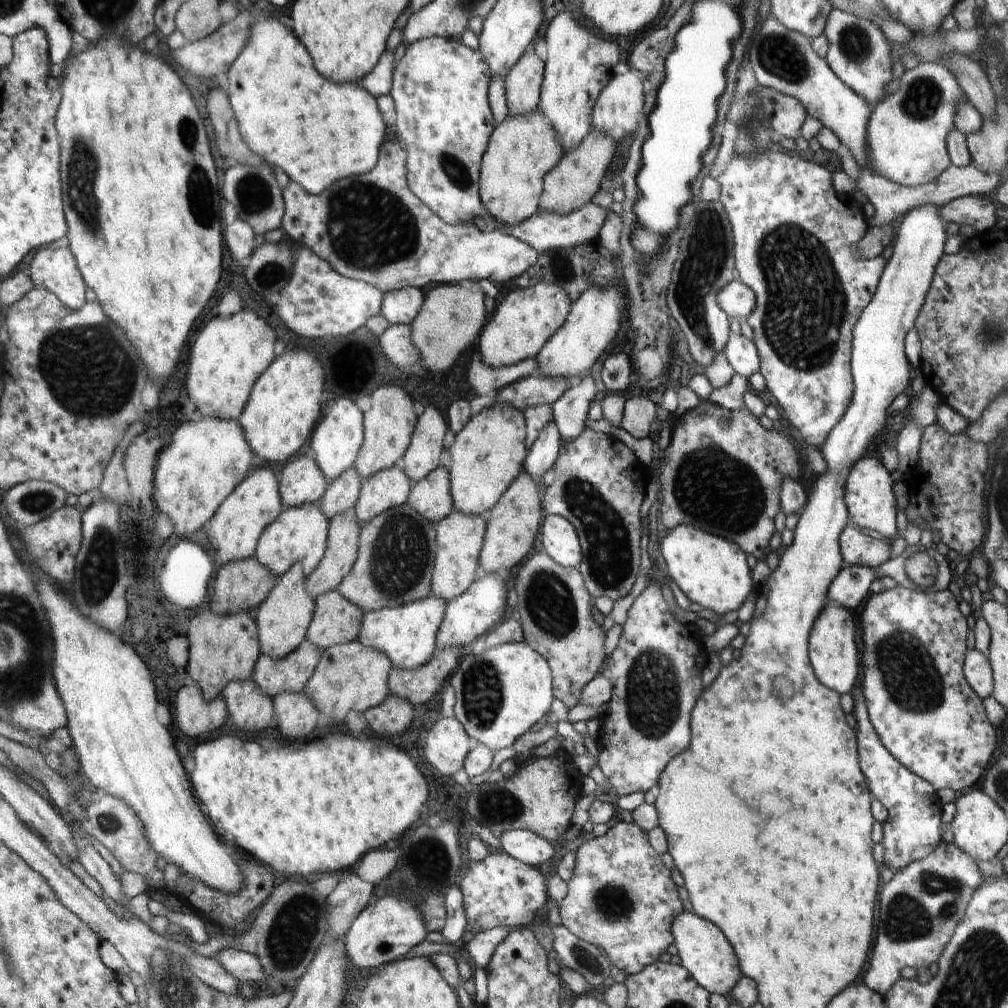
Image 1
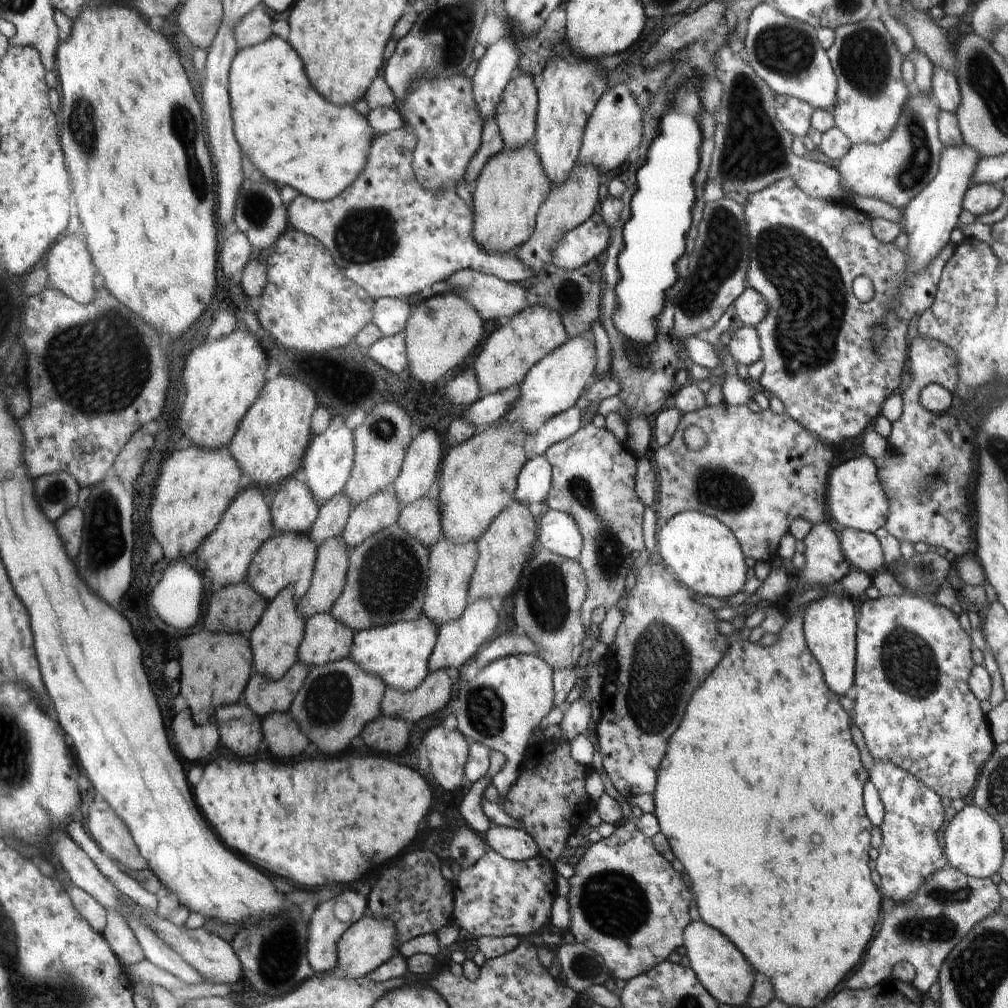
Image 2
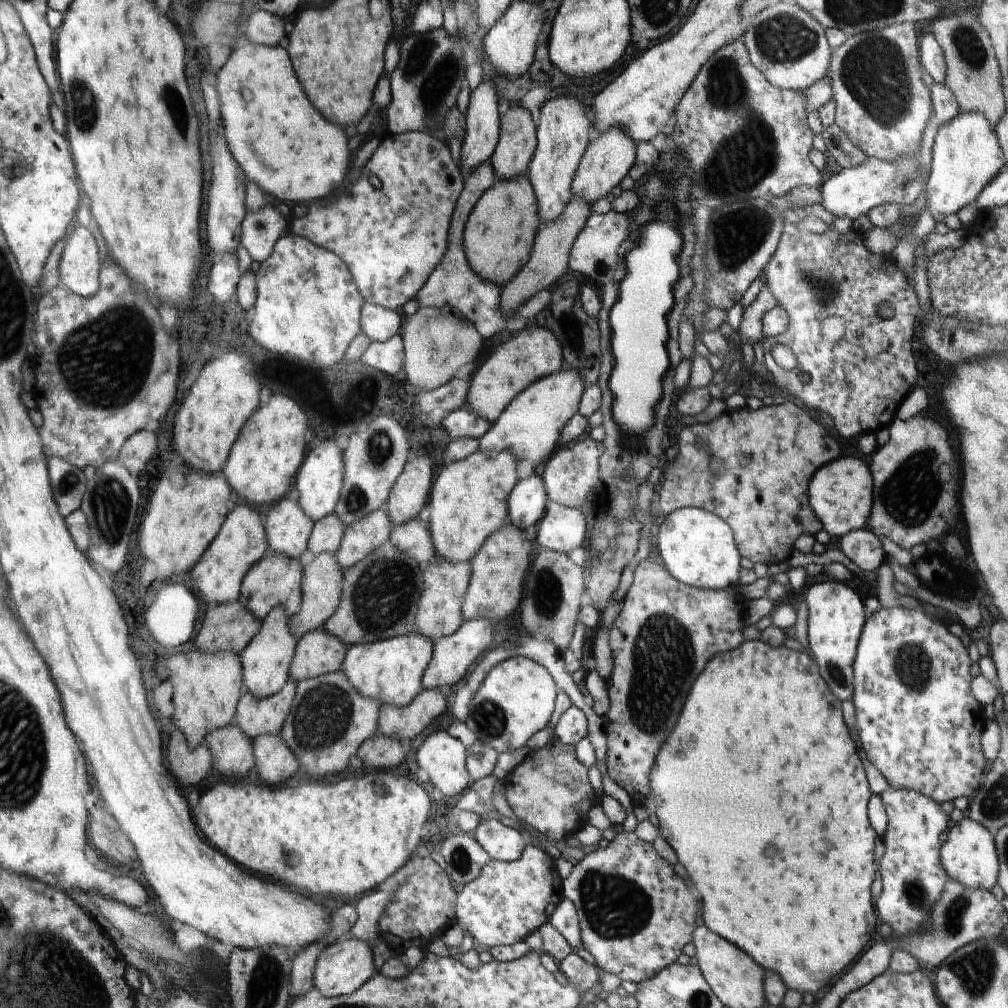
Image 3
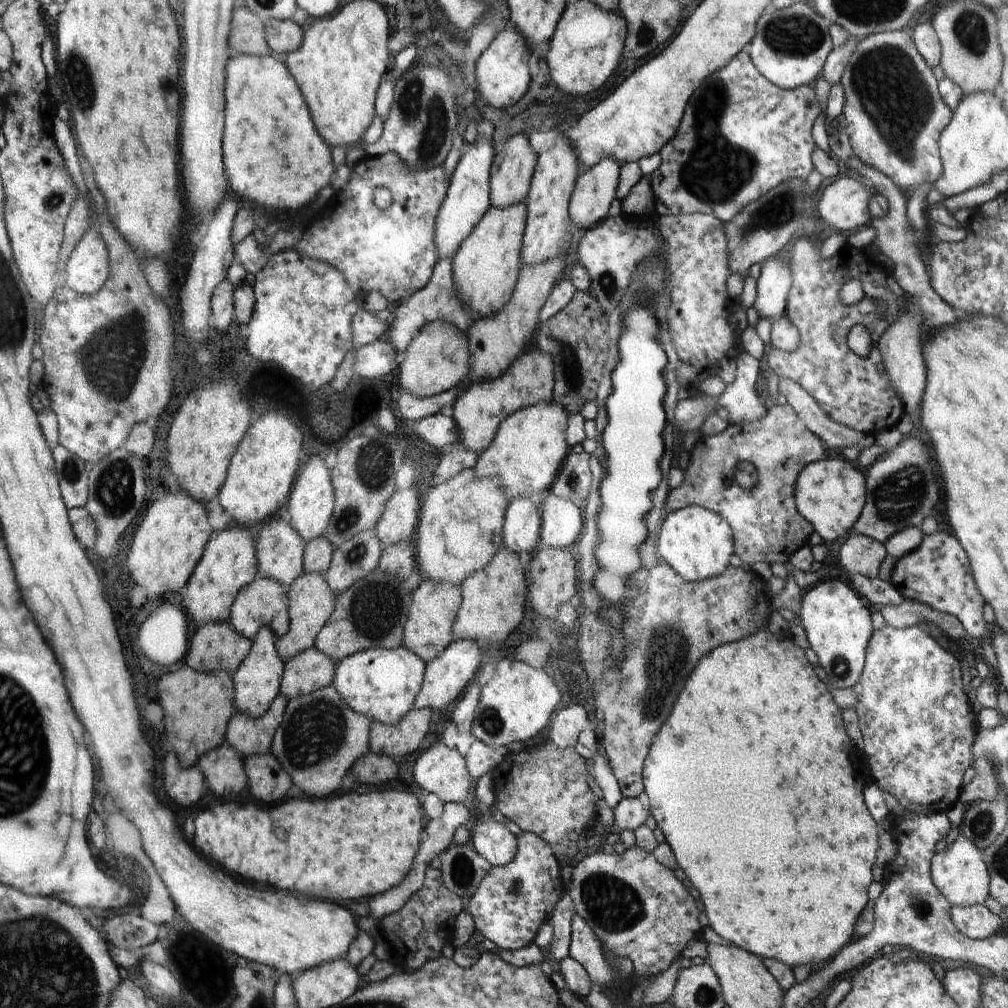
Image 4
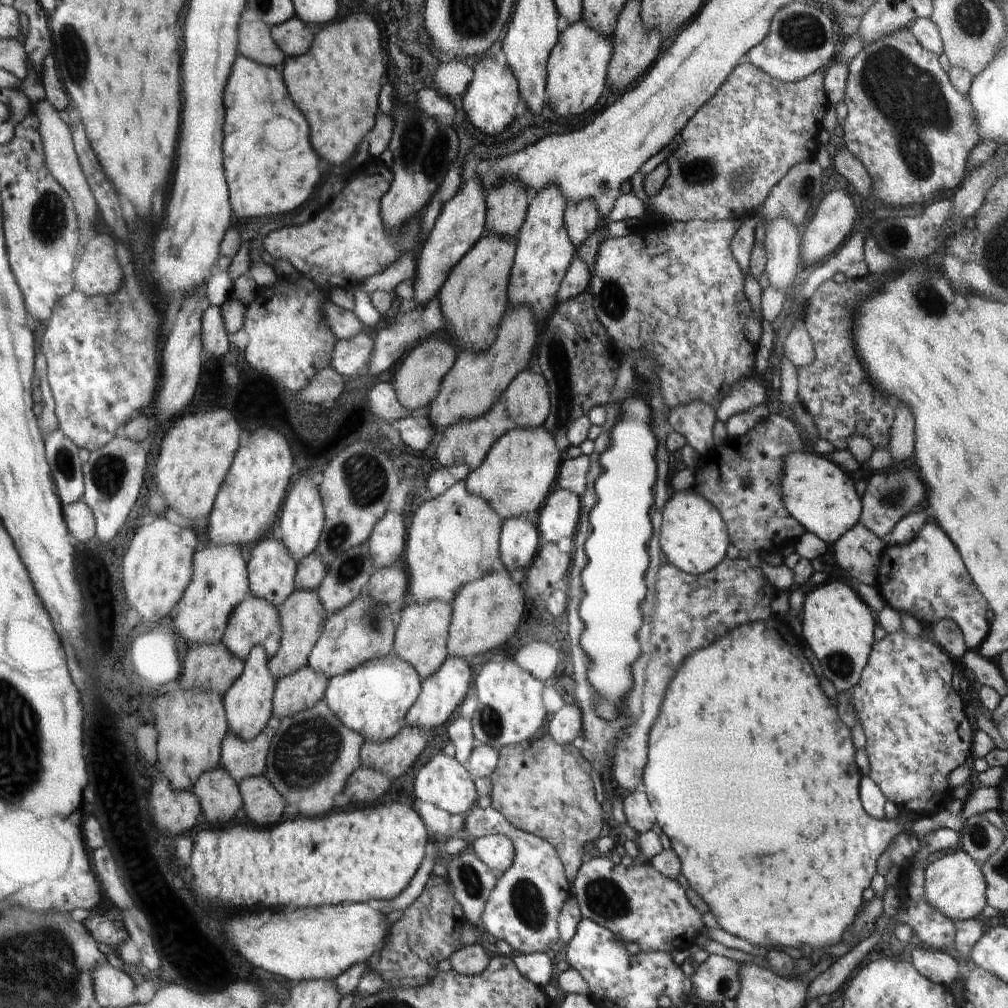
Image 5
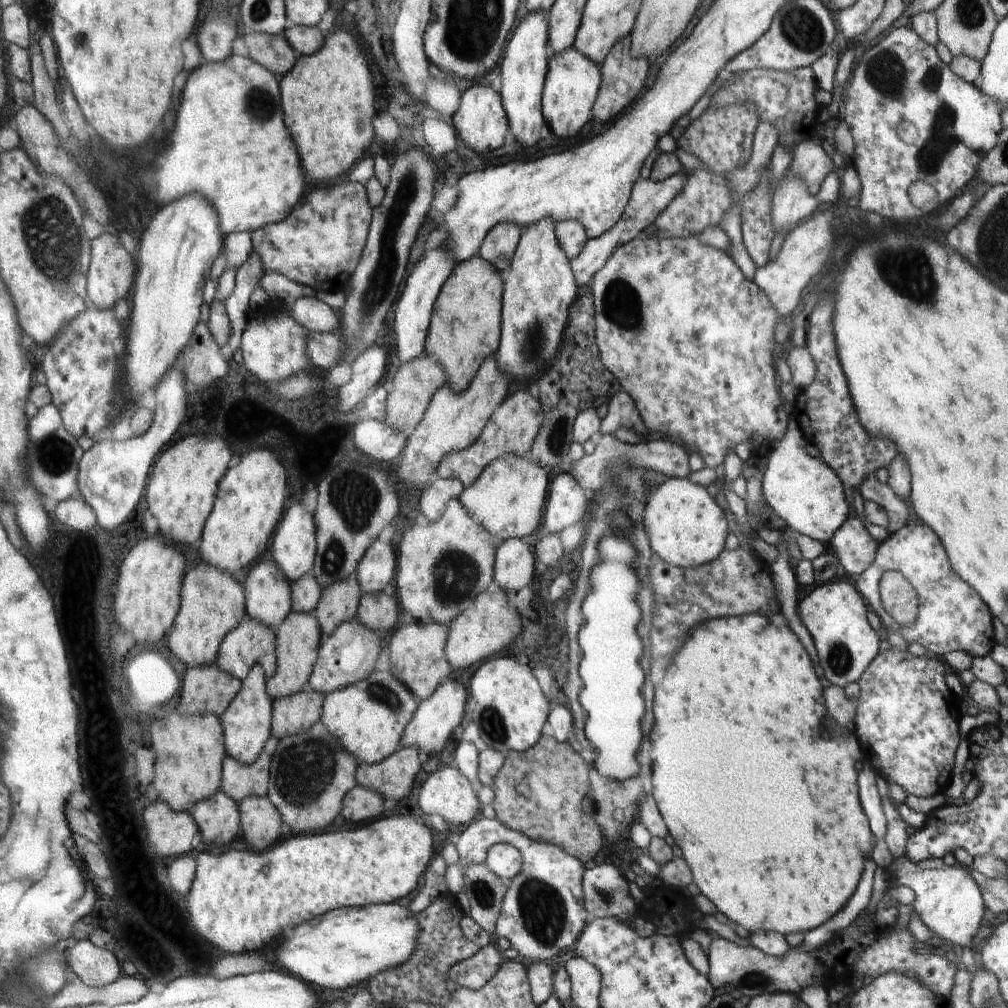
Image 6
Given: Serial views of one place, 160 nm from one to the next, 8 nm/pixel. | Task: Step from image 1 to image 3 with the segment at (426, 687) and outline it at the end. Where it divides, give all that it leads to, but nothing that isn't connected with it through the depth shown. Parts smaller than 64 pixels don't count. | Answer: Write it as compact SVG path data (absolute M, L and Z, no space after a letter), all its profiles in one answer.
M440 688L422 690L404 709L390 704L380 706L378 731L382 736L392 736L408 745L428 727L434 719L447 710L447 693Z

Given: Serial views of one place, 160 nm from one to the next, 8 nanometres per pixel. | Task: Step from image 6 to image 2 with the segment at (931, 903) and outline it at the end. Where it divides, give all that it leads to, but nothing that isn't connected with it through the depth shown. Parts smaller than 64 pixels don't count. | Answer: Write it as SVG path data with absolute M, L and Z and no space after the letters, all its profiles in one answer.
M974 803L966 805L947 822L942 843L949 864L967 875L983 879L998 872L1003 863L1002 825L998 824L987 812Z

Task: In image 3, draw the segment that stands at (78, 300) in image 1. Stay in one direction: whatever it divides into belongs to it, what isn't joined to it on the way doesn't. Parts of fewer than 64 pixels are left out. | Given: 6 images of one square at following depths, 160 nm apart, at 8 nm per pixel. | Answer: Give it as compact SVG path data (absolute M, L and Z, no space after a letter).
M76 226L67 236L66 246L62 248L58 272L63 287L80 296L92 298L98 291L98 248L92 234Z

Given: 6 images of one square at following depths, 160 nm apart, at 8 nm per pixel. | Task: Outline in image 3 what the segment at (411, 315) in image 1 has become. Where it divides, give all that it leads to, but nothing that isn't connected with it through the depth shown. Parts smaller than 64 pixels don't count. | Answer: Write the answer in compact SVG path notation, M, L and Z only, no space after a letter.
M365 303L361 311L362 333L371 342L384 343L401 332L404 319L405 316L399 310Z

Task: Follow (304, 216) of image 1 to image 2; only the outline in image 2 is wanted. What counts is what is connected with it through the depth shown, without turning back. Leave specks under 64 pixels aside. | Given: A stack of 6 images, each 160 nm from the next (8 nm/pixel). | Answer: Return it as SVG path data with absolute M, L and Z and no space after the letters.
M410 125L374 136L366 164L351 182L352 186L346 187L329 201L297 195L287 206L289 228L317 238L330 252L334 250L338 268L342 268L346 278L361 286L373 301L384 297L406 300L409 296L419 294L422 288L445 281L462 269L477 270L511 283L534 276L533 270L525 267L514 253L490 254L479 248L473 237L473 210L460 198L454 187L448 185L444 191L437 193L425 189L413 169L413 152L417 142L417 134Z

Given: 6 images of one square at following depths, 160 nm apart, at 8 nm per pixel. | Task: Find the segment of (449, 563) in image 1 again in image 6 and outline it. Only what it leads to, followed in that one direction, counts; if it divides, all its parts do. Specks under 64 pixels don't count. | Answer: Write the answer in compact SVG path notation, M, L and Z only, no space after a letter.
M414 622L410 626L394 629L386 638L390 650L390 672L406 686L418 702L430 698L441 682L450 678L452 666L449 665L445 653L448 631L448 626L438 623L420 625Z

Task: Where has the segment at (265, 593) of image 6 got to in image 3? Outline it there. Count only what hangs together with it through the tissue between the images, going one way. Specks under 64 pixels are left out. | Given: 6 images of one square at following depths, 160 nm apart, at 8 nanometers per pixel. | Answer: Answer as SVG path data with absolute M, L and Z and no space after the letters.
M282 498L266 512L266 537L269 549L286 556L290 560L299 560L306 552L313 531L312 520L302 510L301 502Z

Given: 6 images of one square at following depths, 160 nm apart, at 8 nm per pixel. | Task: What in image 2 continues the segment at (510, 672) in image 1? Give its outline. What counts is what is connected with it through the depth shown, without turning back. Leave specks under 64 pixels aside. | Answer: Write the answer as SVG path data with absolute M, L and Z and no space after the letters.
M537 654L510 655L481 668L472 680L467 680L463 675L462 679L466 682L460 684L458 688L458 710L454 710L457 717L457 728L467 740L487 746L492 751L501 752L506 759L504 768L497 772L492 778L491 783L496 787L498 794L504 800L511 786L519 775L521 762L524 760L525 753L528 752L528 739L536 732L542 718L546 716L554 707L553 703L553 671L551 666L544 662Z

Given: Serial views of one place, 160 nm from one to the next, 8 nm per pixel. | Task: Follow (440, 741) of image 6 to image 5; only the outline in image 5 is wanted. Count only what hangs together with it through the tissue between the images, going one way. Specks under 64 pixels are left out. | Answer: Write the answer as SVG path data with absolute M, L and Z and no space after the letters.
M455 657L455 659L450 660L447 658L432 677L421 681L420 696L406 713L405 726L432 730L432 728L436 728L436 726L447 724L450 720L450 716L452 716L452 712L454 712L458 706L461 706L469 691L468 688L472 688L470 685L470 680L472 679L472 670L465 659Z

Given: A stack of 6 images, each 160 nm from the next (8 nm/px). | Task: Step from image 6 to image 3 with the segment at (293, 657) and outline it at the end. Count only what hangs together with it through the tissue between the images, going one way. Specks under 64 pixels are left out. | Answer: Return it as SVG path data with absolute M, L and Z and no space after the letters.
M318 554L310 564L303 567L304 578L302 580L302 604L298 614L294 614L289 620L290 630L293 631L296 639L300 639L304 634L312 630L323 629L325 623L329 621L335 613L341 600L341 591L343 588L343 568L340 568L335 554Z

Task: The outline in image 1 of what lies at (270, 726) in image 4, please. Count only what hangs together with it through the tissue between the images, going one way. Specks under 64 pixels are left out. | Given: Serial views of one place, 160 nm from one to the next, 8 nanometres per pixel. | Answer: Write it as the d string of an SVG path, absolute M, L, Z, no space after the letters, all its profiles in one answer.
M307 636L294 653L284 658L270 658L261 654L253 680L262 694L273 698L280 692L300 692L314 674L322 650Z

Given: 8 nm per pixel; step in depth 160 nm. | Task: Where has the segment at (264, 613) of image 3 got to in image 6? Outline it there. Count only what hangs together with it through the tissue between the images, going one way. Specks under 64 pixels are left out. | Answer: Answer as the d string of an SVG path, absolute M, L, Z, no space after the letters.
M245 617L236 629L226 636L222 643L222 654L217 654L217 666L222 672L244 681L254 666L260 665L268 680L277 672L277 637L276 631L267 625L256 622L252 617Z

